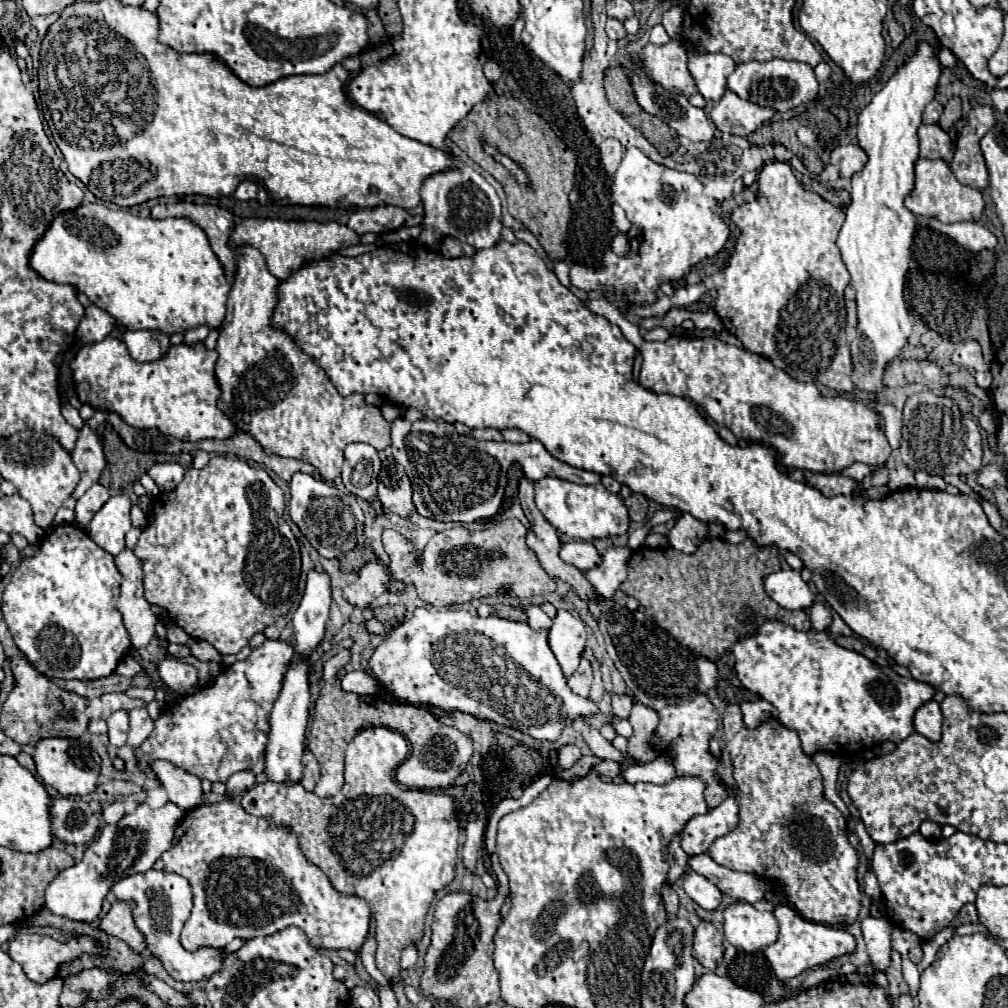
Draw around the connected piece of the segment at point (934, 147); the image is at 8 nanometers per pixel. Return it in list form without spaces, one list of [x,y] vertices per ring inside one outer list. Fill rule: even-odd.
[[[921,125],[919,141],[921,141],[919,157],[943,159],[947,163],[953,161],[953,141],[939,125]]]

